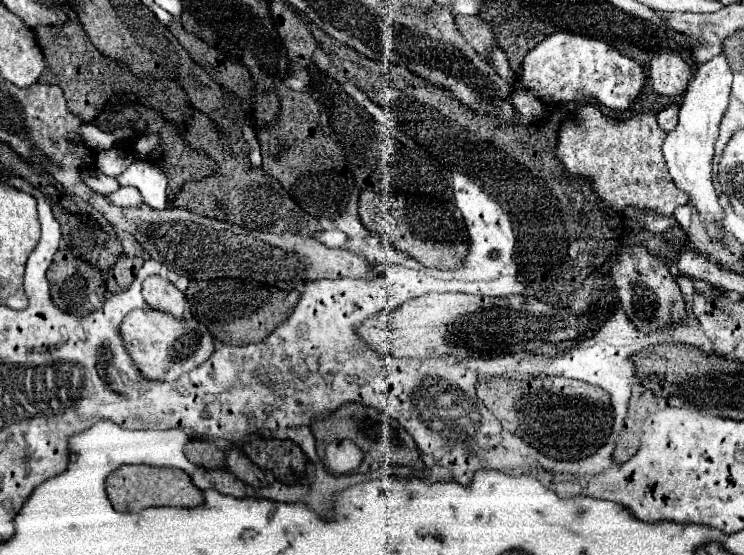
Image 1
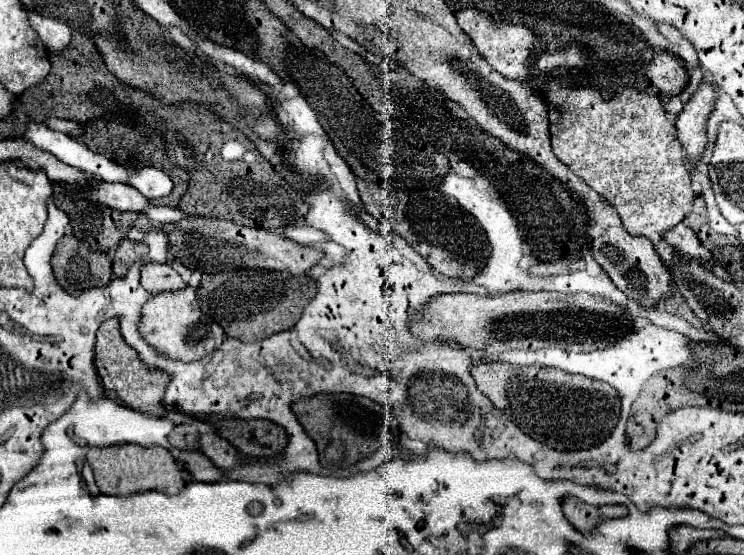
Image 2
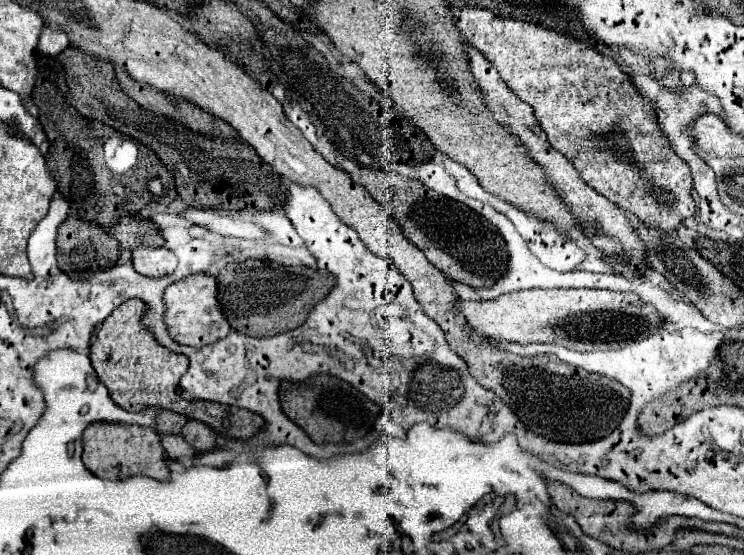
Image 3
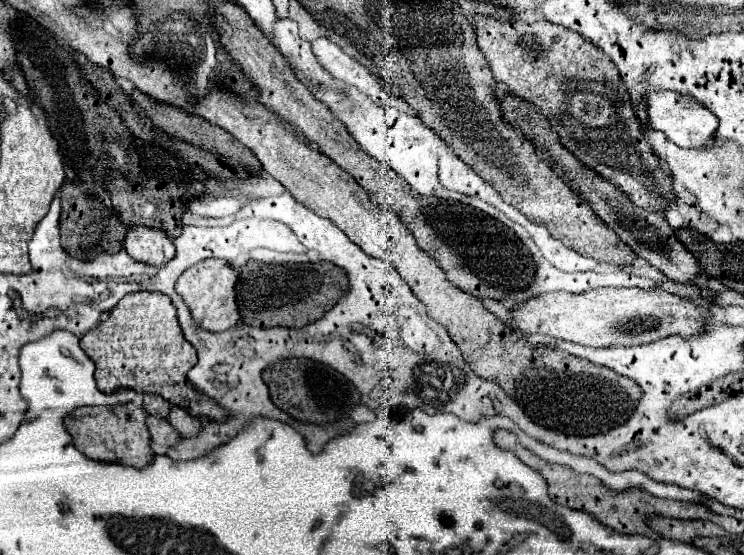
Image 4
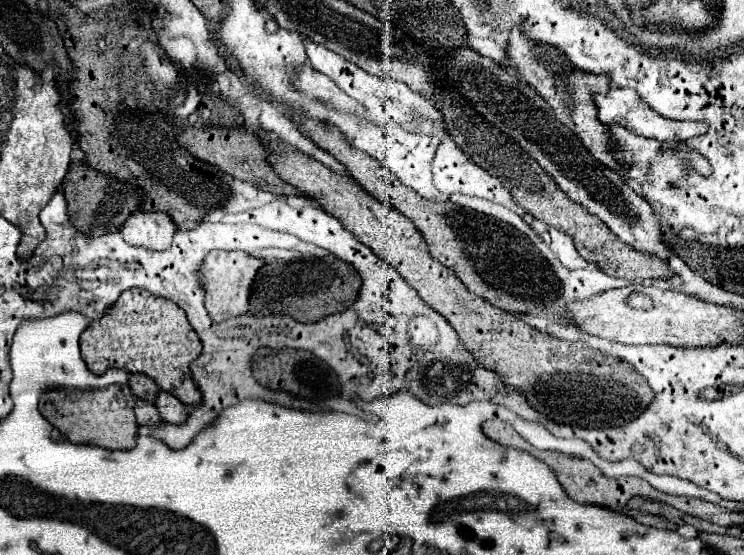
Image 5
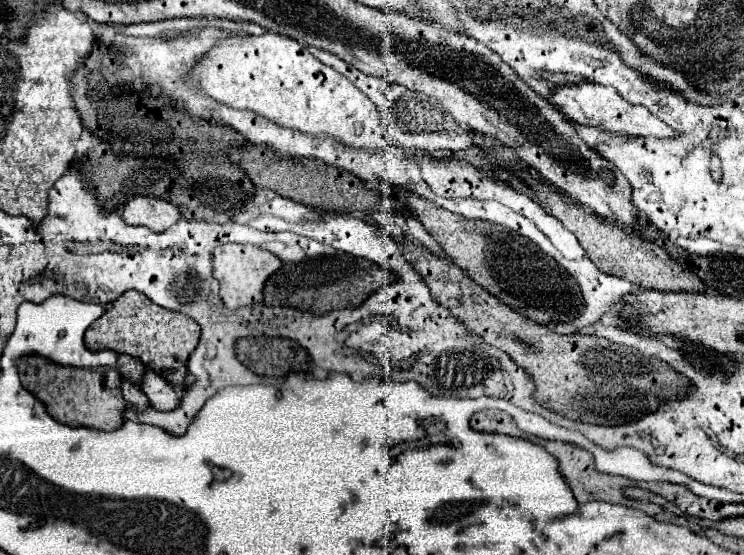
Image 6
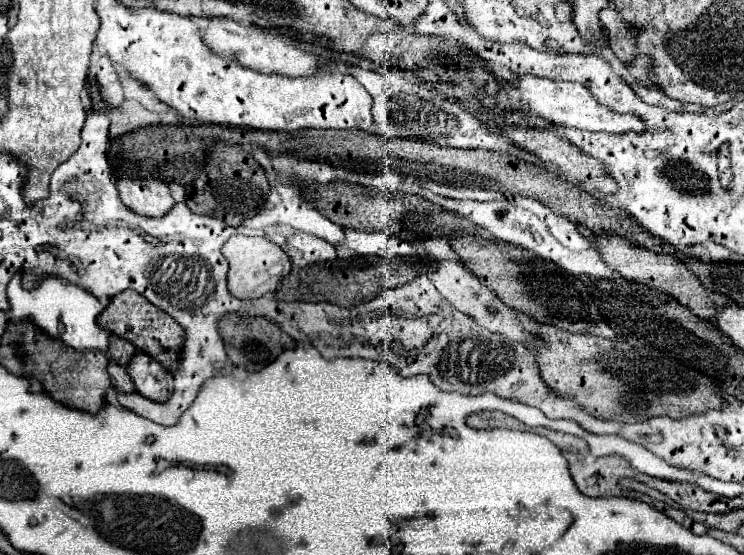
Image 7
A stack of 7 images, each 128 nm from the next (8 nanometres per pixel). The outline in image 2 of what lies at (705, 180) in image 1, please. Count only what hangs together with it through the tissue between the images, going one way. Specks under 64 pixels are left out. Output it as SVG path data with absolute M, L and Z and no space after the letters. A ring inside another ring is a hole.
M702 80L702 84L696 88L696 92L690 96L684 110L676 118L676 124L674 124L676 140L686 152L684 154L686 162L698 164L706 150L706 144L708 144L706 124L710 114L714 112L716 98L718 94L714 84L710 80Z

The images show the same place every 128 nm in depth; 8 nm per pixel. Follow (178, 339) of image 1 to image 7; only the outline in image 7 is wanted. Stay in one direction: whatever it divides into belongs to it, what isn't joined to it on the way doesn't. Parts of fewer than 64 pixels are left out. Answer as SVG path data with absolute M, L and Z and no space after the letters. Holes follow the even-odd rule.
M232 236L224 246L222 254L228 260L228 290L236 298L260 298L278 288L278 282L290 272L288 254L266 238Z

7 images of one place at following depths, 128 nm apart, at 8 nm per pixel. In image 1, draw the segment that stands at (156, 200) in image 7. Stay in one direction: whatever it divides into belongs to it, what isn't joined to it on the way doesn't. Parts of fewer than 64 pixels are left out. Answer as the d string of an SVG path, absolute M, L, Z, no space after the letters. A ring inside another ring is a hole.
M150 276L144 280L142 296L144 296L146 304L154 310L168 312L174 318L186 318L188 316L186 314L188 306L186 306L184 294L178 292L168 280L164 280L160 276Z

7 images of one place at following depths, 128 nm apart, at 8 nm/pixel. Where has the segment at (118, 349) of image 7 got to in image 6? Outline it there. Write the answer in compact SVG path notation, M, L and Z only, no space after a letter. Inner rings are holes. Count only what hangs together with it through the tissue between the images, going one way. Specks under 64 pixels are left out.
M118 356L118 370L120 370L124 380L130 380L132 384L140 386L142 376L146 372L146 366L140 360L132 358L132 356Z

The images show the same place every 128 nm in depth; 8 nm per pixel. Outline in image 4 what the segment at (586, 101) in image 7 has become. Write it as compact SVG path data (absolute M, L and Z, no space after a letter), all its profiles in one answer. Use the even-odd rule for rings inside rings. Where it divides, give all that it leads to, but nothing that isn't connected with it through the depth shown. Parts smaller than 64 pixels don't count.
M654 92L650 94L650 126L654 130L666 132L668 140L678 144L680 148L710 148L716 142L718 118L706 110L698 100L688 100L688 96L680 96L678 92Z

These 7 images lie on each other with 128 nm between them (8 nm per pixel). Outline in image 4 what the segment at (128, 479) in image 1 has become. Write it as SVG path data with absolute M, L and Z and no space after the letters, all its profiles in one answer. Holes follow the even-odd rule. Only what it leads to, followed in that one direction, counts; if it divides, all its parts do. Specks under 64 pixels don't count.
M124 404L116 408L108 406L78 408L72 412L72 416L66 418L66 428L74 440L74 446L90 460L118 462L136 468L144 468L150 460L154 460L154 452L150 448L152 438L146 428L146 412L136 404Z

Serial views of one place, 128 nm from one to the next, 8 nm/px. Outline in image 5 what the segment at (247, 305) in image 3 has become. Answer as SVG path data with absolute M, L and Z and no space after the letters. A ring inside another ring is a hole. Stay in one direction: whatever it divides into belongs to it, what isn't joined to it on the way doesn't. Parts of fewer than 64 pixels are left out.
M328 254L326 258L314 260L298 260L298 262L266 262L250 292L250 314L252 316L268 316L270 314L286 314L298 322L318 322L324 316L336 314L346 310L356 298L360 290L360 276L358 272L338 260L336 256ZM326 274L326 276L324 276ZM342 296L342 298L340 298ZM342 302L342 306L340 306Z

